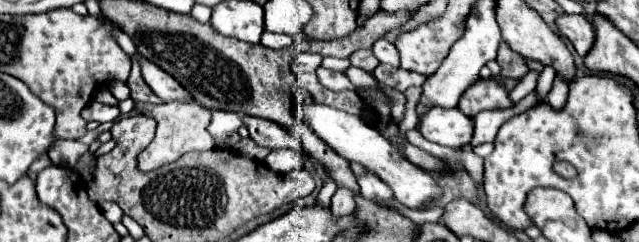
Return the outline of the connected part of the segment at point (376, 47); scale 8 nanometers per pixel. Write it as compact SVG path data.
M379 38L375 44L373 44L373 54L377 56L379 62L383 64L391 64L391 66L399 66L399 52L397 48L385 40L385 38Z

